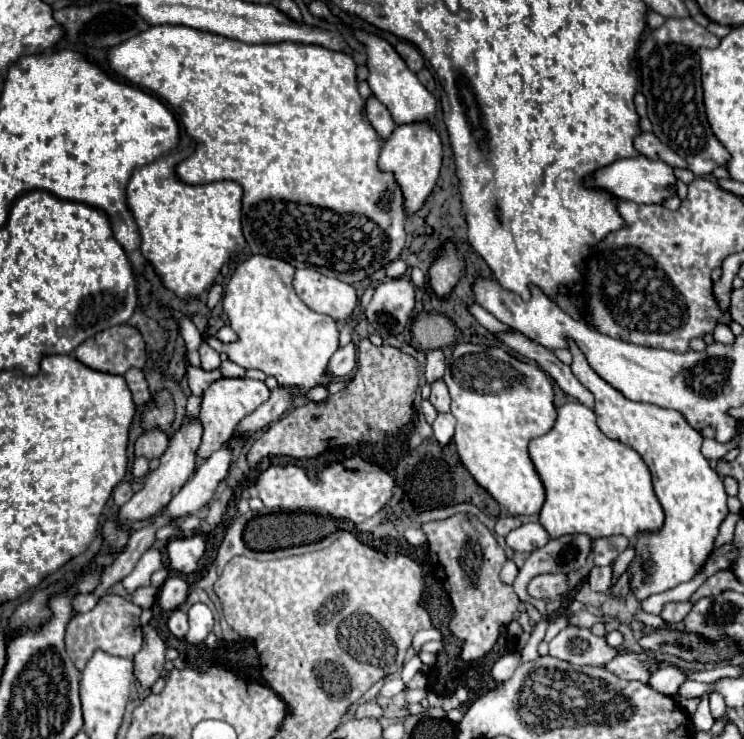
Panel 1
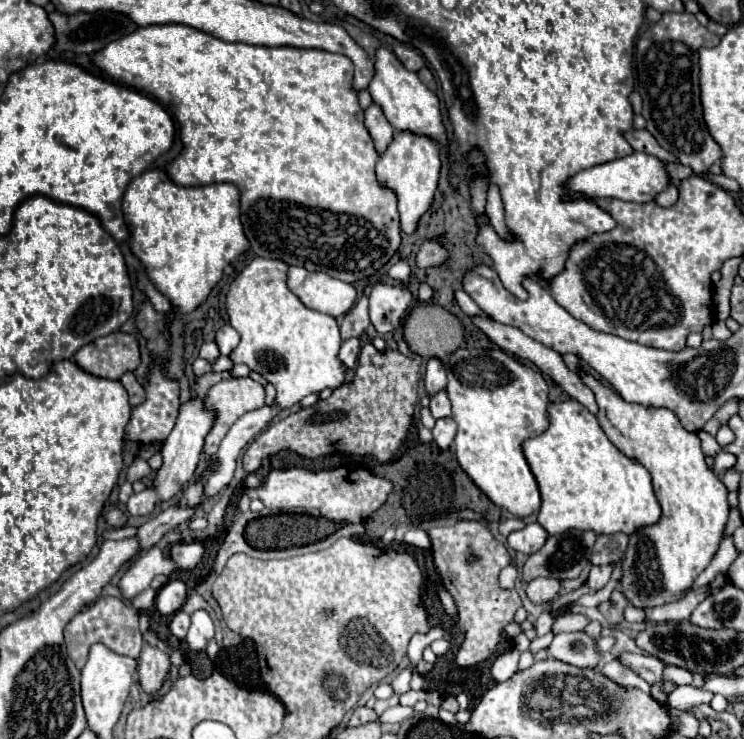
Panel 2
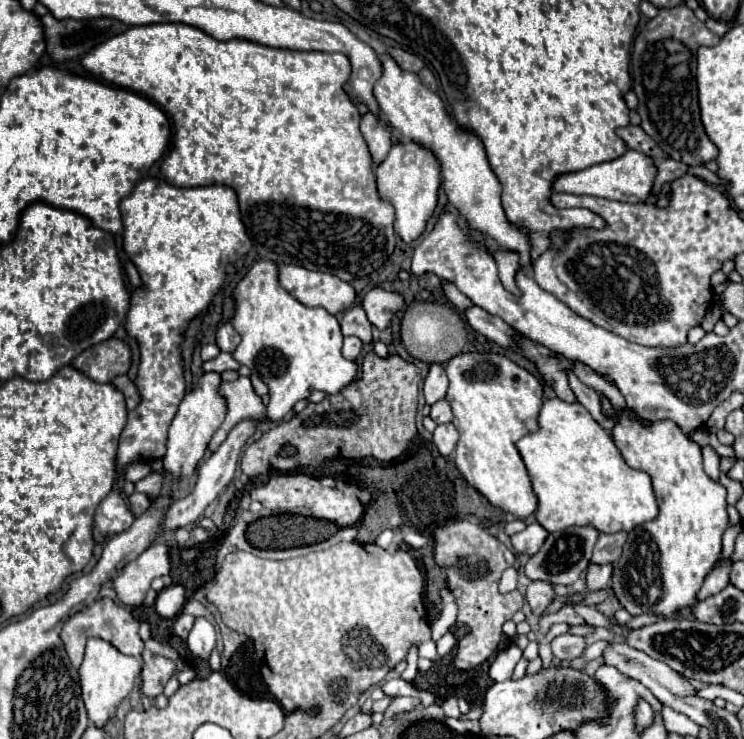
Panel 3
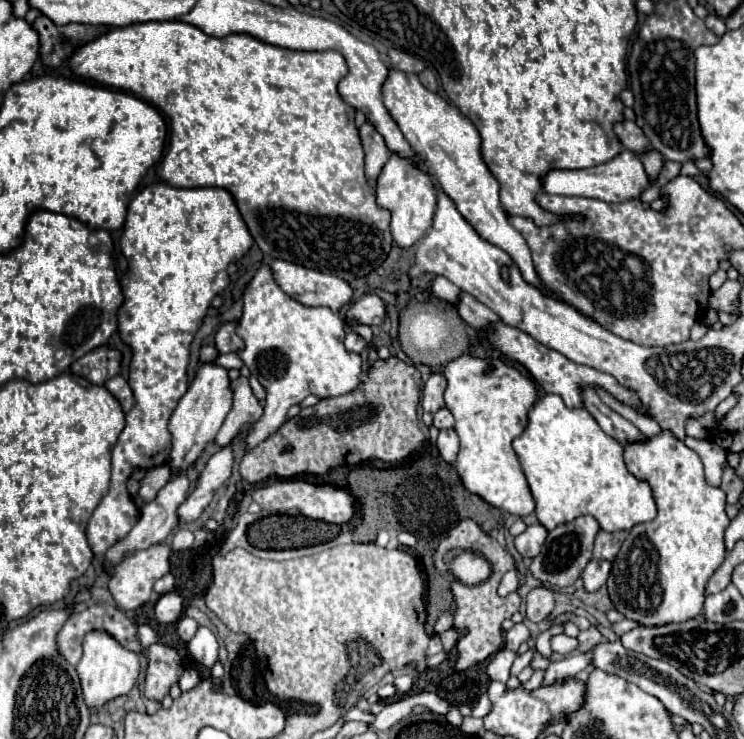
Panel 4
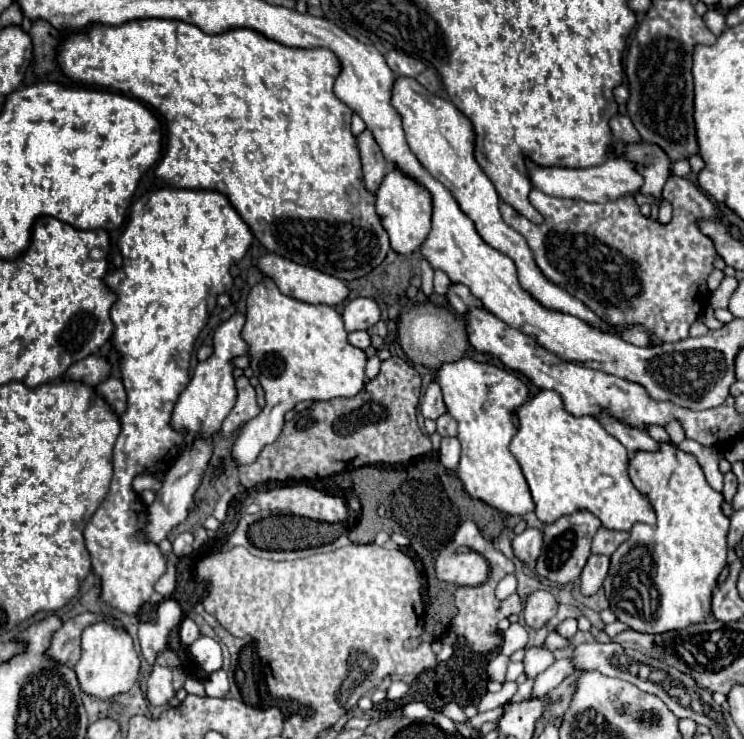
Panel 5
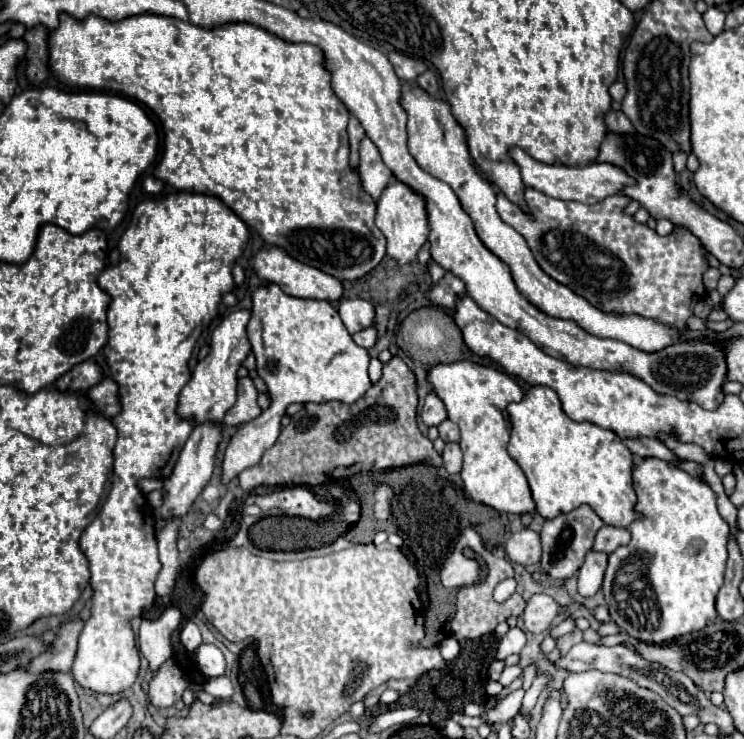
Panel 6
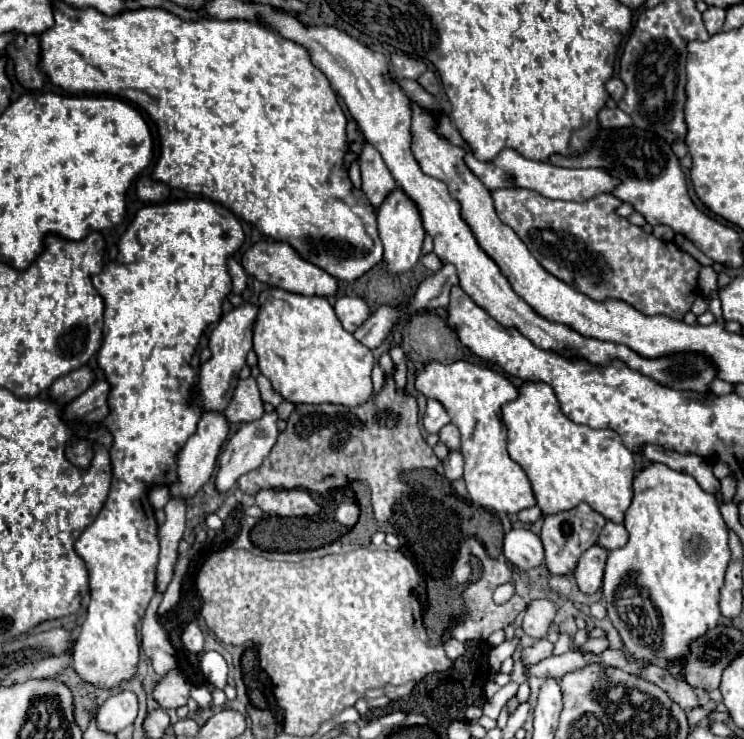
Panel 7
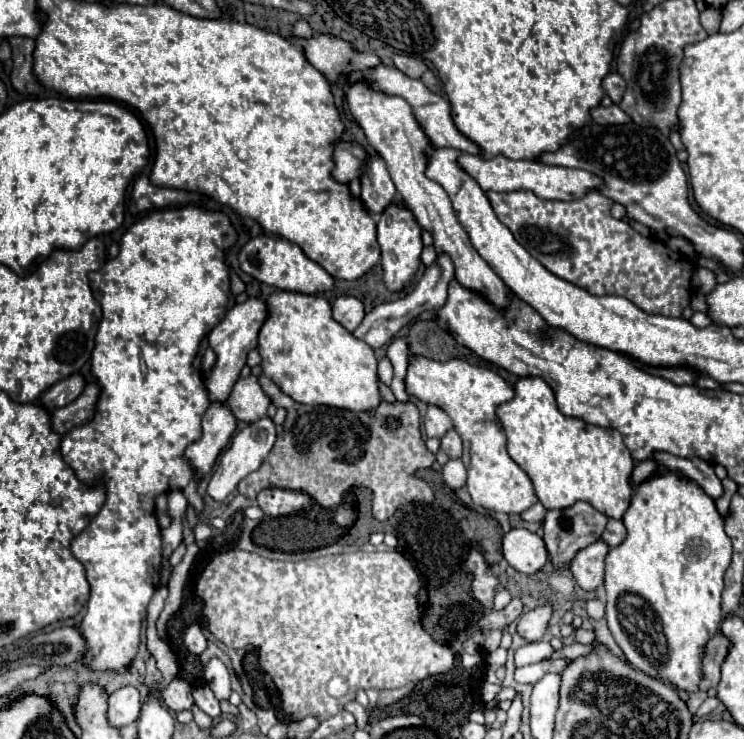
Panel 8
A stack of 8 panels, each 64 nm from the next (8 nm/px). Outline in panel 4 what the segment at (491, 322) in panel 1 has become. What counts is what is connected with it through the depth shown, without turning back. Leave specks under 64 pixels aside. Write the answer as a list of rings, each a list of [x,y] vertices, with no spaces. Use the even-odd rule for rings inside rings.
[[[436,276],[434,282],[432,282],[432,292],[434,292],[438,298],[442,298],[442,300],[446,300],[446,302],[452,302],[452,304],[456,304],[456,290],[458,290],[458,286],[452,284],[452,282],[450,282],[448,278],[444,278],[444,276]]]

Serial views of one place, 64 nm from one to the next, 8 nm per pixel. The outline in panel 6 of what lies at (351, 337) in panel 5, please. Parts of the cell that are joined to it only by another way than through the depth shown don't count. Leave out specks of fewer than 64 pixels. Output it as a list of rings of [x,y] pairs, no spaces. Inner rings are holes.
[[[372,324],[372,326],[368,326],[368,328],[360,330],[360,332],[356,332],[352,338],[354,338],[354,342],[356,342],[358,346],[362,346],[362,348],[370,350],[370,348],[376,344],[376,340],[378,340],[378,330],[376,330],[376,324]]]

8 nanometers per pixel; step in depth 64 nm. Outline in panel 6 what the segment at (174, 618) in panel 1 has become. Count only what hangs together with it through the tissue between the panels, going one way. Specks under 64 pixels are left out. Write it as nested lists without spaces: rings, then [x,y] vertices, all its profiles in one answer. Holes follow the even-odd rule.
[[[188,620],[188,622],[184,624],[184,628],[182,628],[182,632],[180,632],[180,638],[182,638],[182,644],[184,644],[184,648],[186,648],[188,652],[194,652],[194,650],[202,644],[200,630],[198,630],[198,626],[196,626],[192,620]]]

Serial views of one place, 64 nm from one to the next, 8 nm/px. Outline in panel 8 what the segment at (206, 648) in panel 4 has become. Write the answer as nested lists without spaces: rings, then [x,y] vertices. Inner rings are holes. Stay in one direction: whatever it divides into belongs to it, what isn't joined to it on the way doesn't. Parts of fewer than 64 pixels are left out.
[[[212,658],[212,660],[206,664],[204,678],[206,678],[208,686],[212,688],[216,700],[228,700],[228,698],[230,698],[230,694],[232,694],[230,676],[228,676],[228,670],[226,670],[226,666],[224,666],[222,660]]]

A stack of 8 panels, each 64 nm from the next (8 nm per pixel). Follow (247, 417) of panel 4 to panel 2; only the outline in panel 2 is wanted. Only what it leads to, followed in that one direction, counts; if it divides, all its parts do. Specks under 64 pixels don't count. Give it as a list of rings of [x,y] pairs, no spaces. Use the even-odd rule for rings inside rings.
[[[230,378],[214,384],[206,398],[208,410],[216,410],[218,414],[216,426],[210,430],[204,444],[204,452],[212,456],[216,454],[224,434],[242,414],[264,406],[264,388],[252,378]]]

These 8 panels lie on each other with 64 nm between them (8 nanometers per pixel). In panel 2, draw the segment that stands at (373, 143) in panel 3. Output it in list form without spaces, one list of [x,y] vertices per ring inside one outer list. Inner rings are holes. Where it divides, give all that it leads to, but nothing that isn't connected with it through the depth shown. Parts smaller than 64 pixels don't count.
[[[370,104],[370,108],[364,112],[364,126],[374,142],[376,152],[384,154],[384,150],[388,148],[388,142],[392,142],[394,138],[394,128],[390,126],[390,122],[384,118],[382,110],[376,104]]]

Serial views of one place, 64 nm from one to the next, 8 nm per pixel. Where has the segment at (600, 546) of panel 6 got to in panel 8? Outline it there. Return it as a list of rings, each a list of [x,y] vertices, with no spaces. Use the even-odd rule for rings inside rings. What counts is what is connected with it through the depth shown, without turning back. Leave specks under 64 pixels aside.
[[[610,518],[610,520],[608,520],[608,526],[606,526],[604,534],[602,534],[602,540],[608,542],[610,548],[614,548],[614,546],[618,546],[624,538],[626,538],[626,528],[624,528],[622,520]]]

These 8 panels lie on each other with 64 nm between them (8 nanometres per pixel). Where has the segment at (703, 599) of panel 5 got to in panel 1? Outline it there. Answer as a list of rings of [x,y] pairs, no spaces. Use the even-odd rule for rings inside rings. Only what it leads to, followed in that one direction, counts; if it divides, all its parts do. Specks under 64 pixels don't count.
[[[574,342],[568,344],[574,356],[572,372],[596,398],[594,412],[598,416],[598,428],[608,438],[630,446],[642,456],[652,474],[654,492],[666,514],[660,530],[646,534],[646,540],[636,538],[634,542],[636,556],[628,564],[630,590],[636,600],[642,602],[652,594],[672,590],[678,584],[692,580],[700,572],[714,550],[718,528],[728,516],[728,496],[724,492],[722,478],[700,452],[702,434],[692,430],[680,412],[664,412],[660,406],[624,398],[590,368],[582,350]]]

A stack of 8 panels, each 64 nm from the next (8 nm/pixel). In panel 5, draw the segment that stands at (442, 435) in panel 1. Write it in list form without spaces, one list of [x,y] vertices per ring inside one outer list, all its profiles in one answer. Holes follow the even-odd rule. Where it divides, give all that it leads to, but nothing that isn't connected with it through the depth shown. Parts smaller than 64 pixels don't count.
[[[442,438],[440,462],[448,470],[456,470],[458,468],[458,462],[460,462],[460,442],[458,442],[458,438]]]

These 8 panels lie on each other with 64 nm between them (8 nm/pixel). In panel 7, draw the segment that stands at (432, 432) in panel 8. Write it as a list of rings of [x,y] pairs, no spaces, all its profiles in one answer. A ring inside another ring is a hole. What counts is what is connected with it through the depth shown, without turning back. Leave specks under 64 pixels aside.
[[[428,400],[428,408],[424,414],[424,428],[428,434],[438,434],[446,424],[450,424],[450,418],[444,410],[444,406],[436,400]]]

